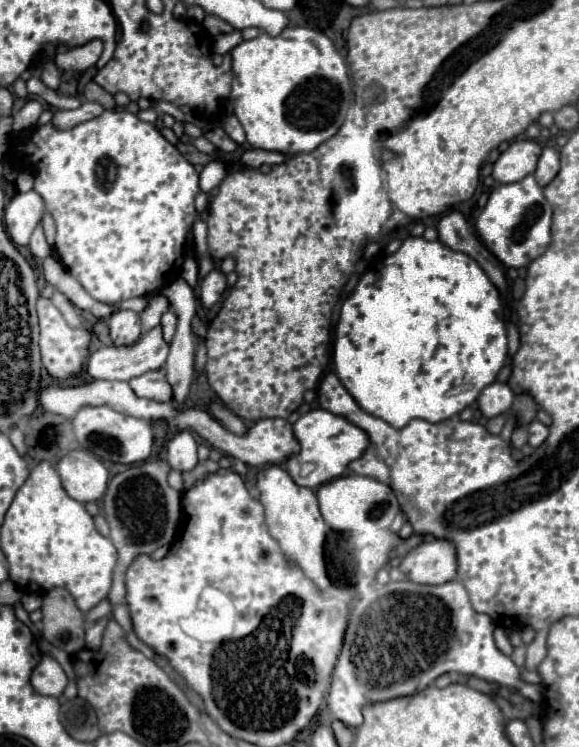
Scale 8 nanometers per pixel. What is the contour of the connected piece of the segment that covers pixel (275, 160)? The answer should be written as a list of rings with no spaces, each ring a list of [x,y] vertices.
[[[245,150],[241,154],[241,164],[249,166],[249,168],[259,168],[261,164],[281,164],[285,162],[287,156],[283,154],[277,154],[277,152],[267,152],[267,150]]]

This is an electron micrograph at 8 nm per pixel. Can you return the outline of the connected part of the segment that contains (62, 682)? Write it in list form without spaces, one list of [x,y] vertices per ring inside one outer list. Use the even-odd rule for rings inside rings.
[[[43,654],[41,662],[33,668],[29,682],[37,694],[59,698],[67,686],[67,674],[51,654]]]

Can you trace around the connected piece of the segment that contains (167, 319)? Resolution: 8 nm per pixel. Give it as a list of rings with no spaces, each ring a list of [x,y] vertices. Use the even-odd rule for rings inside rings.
[[[165,312],[163,318],[161,318],[161,328],[163,328],[163,338],[165,342],[169,344],[173,334],[175,334],[175,328],[177,328],[177,316],[173,312]]]

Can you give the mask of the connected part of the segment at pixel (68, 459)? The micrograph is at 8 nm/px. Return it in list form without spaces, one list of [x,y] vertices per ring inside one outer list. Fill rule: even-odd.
[[[73,450],[65,454],[57,464],[57,472],[65,492],[77,502],[97,502],[107,490],[109,472],[87,450]]]

